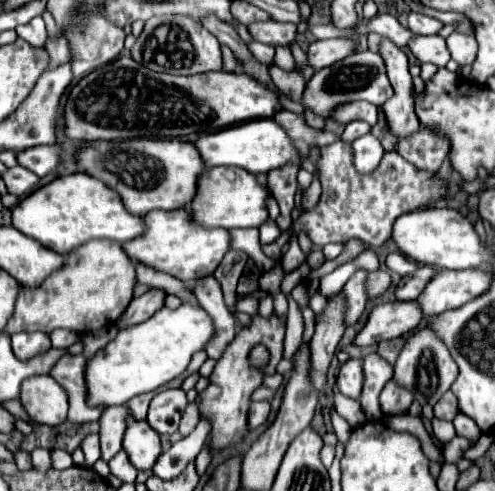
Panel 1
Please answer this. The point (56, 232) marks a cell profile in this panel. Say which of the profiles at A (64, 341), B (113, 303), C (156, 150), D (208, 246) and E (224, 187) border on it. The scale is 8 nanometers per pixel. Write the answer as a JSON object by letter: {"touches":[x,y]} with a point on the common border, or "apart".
{"A":"apart","B":{"touches":[94,239]},"C":{"touches":[111,189]},"D":{"touches":[138,235]},"E":"apart"}

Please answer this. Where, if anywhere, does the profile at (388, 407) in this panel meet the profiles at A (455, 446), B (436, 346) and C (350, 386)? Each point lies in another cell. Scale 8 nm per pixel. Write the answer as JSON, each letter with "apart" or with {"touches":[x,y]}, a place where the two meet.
{"A":"apart","B":{"touches":[403,388]},"C":"apart"}

